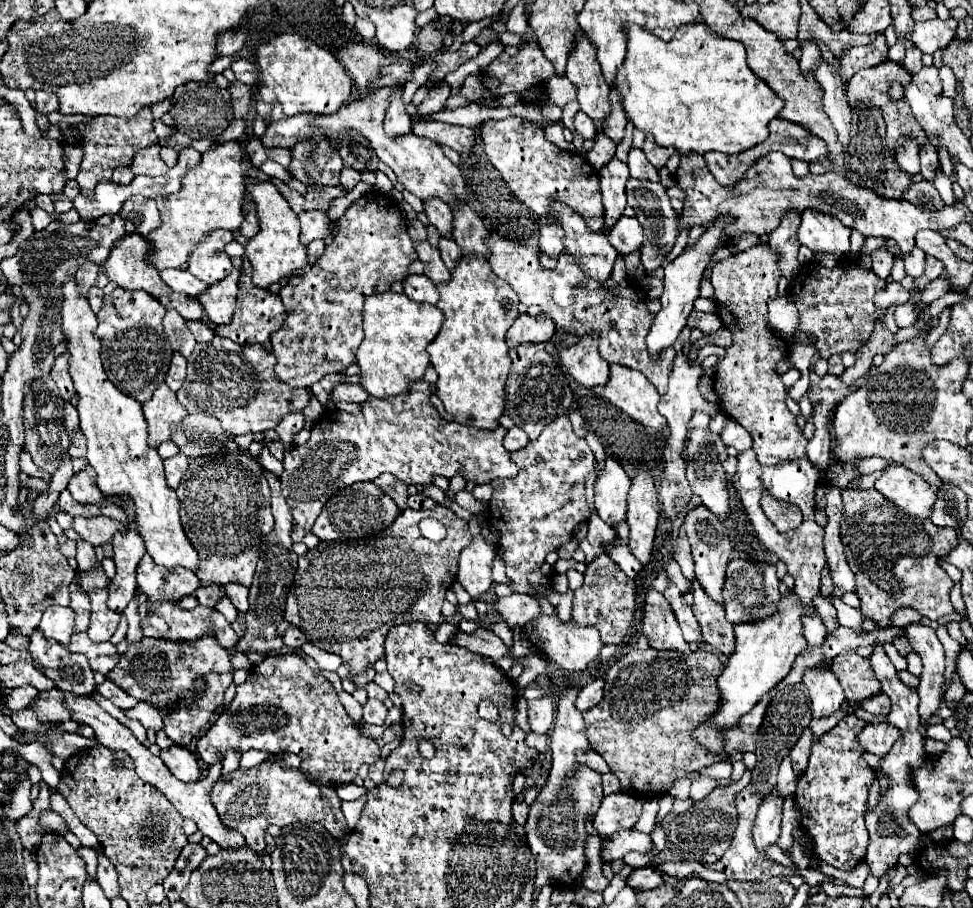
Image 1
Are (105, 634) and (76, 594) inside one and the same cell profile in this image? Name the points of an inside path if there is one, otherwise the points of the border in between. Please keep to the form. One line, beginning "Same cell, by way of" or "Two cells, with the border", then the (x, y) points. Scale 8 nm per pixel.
Two cells, with the border (86, 632), (90, 624), (91, 613), (90, 598), (89, 596), (87, 596), (87, 593)

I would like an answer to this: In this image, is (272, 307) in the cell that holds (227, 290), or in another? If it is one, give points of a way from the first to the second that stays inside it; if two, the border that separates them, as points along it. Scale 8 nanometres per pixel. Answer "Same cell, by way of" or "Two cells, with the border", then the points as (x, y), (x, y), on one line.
Two cells, with the border (216, 325), (230, 324), (231, 320), (233, 319), (236, 306), (236, 299), (238, 296), (238, 281), (242, 266), (242, 257)

